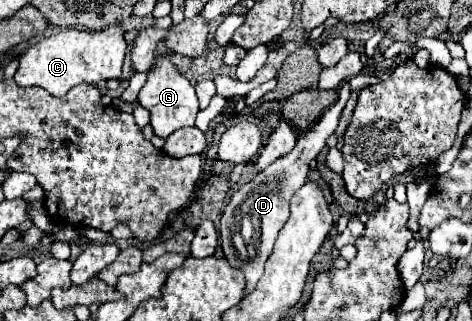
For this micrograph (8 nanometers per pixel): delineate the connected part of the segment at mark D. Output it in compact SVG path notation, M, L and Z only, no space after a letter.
M348 83L340 89L340 99L322 115L322 119L318 119L306 133L300 135L296 147L276 159L276 163L268 165L262 173L254 175L254 179L250 183L246 183L240 191L236 191L230 199L230 203L224 209L224 215L220 219L220 243L224 249L224 257L234 265L240 267L246 275L246 293L250 293L258 279L264 273L264 263L272 253L272 247L276 243L276 237L282 229L282 223L288 219L290 211L290 197L306 183L306 175L310 169L310 161L316 159L316 155L326 147L328 137L334 133L334 129L338 127L338 117L344 109L344 105L350 99L350 91L348 91Z

